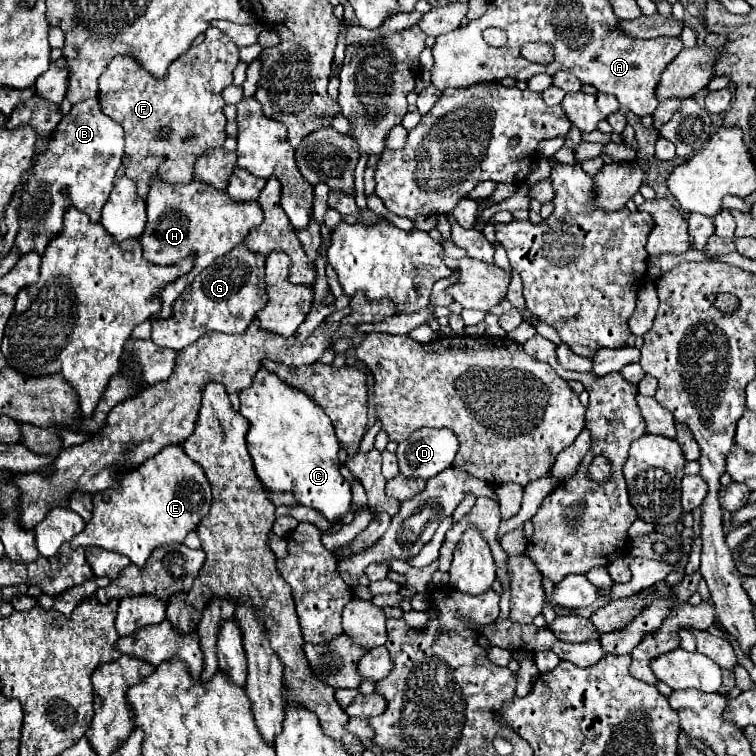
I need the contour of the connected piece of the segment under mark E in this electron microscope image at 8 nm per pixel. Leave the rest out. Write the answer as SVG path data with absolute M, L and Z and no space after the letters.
M170 445L168 449L162 449L160 453L156 453L156 457L144 461L144 465L132 469L130 473L124 473L120 481L122 481L120 489L106 489L104 493L94 493L92 519L86 523L86 529L76 539L70 541L72 549L90 547L90 545L102 547L106 551L126 555L130 563L142 567L156 547L166 543L182 543L186 535L194 531L200 519L206 517L210 511L210 501L212 501L210 483L202 467L198 463L192 463L180 445Z

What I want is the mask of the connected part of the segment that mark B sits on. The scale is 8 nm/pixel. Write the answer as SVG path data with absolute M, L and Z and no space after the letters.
M96 99L76 103L52 131L46 149L36 159L32 177L20 191L20 229L14 243L18 247L18 255L22 257L32 251L42 255L42 247L46 247L48 241L60 233L68 207L82 209L82 213L86 213L92 223L98 223L100 211L112 191L116 171L122 165L122 155L124 131L120 125L116 125L116 121L100 111Z

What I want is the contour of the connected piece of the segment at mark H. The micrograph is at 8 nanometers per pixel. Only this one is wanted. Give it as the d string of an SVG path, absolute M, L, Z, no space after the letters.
M156 177L146 199L146 209L148 221L144 233L140 235L144 259L156 265L174 265L176 261L182 261L186 257L194 259L194 267L190 273L176 279L174 283L168 283L160 293L156 293L156 297L160 297L162 301L162 309L160 313L156 313L156 317L150 317L150 321L172 315L172 305L176 297L180 297L180 293L188 289L194 277L204 271L212 261L216 261L216 257L224 257L224 253L240 245L250 229L262 223L262 209L256 201L234 203L226 195L226 191L216 191L196 179L188 185L172 185Z

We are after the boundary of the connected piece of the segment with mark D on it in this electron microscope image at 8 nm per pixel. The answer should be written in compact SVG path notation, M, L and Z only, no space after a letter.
M418 429L396 449L400 473L414 479L430 479L448 469L456 457L458 439L450 429Z

